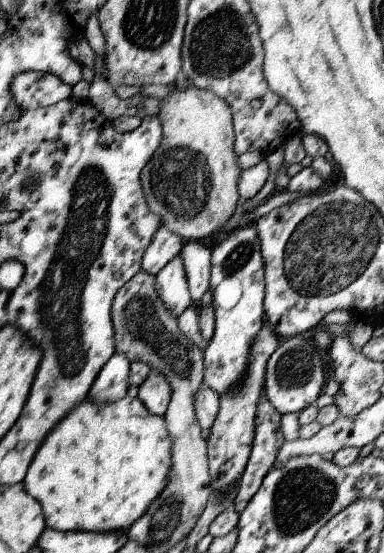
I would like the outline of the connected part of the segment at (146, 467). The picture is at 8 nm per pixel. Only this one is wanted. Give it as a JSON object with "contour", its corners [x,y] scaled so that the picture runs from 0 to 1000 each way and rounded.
{"contour":[[[328,714],[310,727],[250,732],[224,720],[122,790],[60,873],[109,911],[122,953],[146,960],[292,964],[333,960],[445,873],[451,796],[422,750],[396,750],[372,723]]]}

